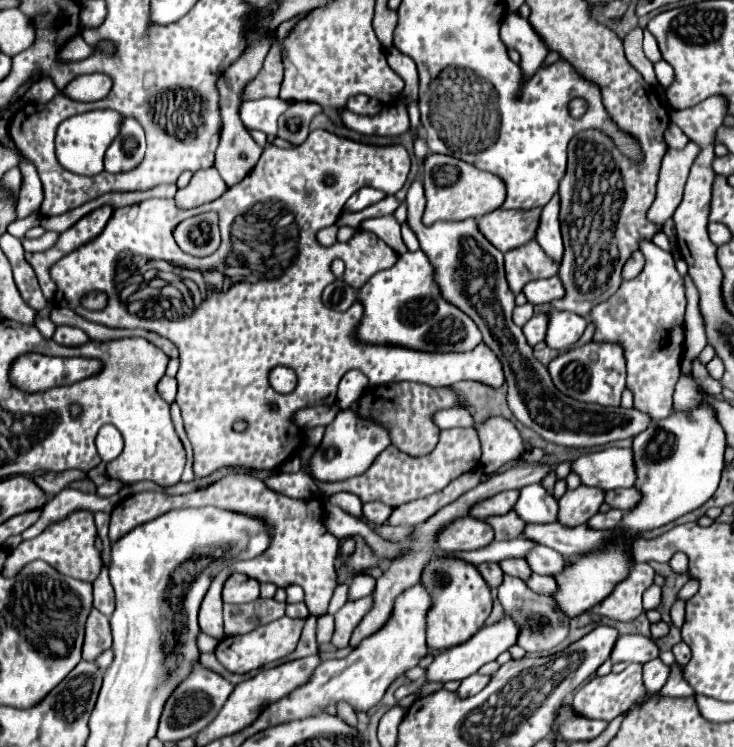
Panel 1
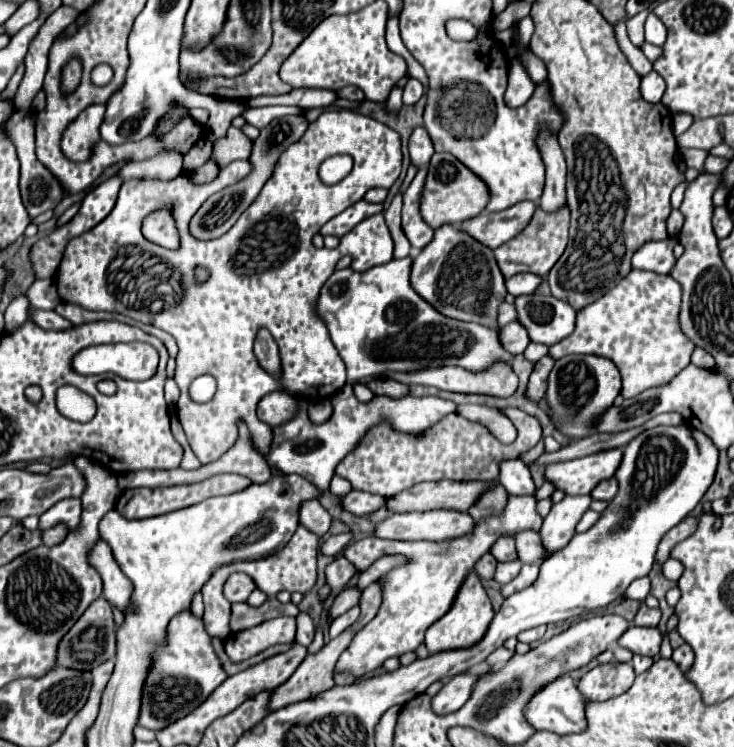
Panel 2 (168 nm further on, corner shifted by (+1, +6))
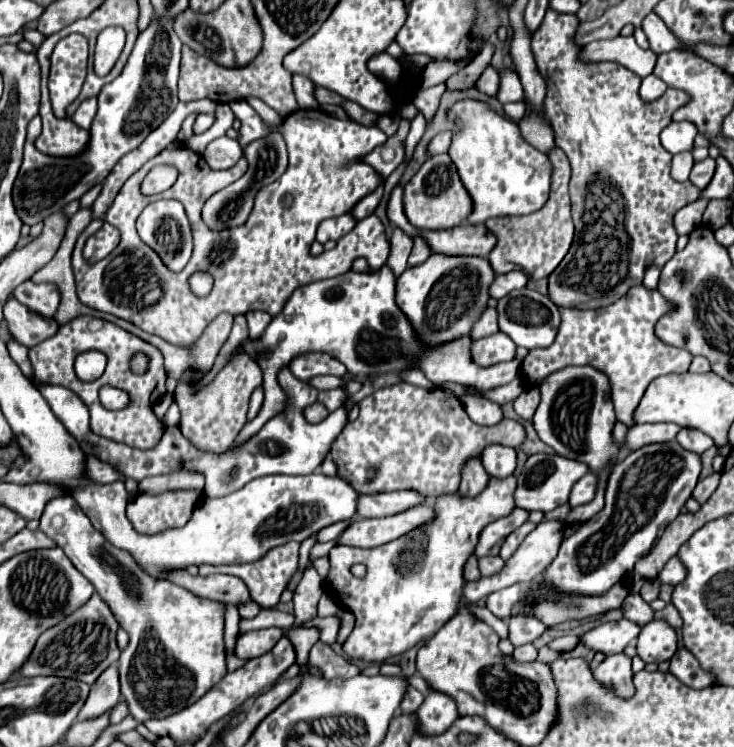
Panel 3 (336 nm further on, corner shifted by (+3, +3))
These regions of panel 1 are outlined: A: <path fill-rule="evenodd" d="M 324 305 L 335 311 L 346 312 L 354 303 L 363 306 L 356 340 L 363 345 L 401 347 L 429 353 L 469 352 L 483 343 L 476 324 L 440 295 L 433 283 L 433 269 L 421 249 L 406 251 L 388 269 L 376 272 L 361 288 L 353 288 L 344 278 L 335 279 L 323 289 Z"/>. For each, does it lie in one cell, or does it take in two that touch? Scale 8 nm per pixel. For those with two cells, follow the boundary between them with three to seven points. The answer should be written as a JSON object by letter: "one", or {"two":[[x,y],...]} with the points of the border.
{"A":"one"}

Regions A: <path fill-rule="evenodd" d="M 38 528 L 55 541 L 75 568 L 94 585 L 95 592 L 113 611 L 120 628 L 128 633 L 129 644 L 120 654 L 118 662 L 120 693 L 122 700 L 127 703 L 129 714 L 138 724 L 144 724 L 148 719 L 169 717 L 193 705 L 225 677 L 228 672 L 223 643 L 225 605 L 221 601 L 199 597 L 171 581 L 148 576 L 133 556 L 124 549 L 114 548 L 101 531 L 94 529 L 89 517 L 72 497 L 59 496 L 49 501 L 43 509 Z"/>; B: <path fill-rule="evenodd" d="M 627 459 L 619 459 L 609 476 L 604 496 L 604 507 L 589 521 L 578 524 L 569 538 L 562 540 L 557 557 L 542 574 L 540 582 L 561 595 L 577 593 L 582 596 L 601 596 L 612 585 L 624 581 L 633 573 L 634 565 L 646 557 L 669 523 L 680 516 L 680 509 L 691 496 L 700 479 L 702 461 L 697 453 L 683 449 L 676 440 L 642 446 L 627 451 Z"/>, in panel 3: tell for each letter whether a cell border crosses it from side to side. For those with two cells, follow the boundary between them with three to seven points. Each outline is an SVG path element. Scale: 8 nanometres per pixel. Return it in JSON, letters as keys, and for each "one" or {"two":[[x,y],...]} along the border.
{"A":"one","B":"one"}

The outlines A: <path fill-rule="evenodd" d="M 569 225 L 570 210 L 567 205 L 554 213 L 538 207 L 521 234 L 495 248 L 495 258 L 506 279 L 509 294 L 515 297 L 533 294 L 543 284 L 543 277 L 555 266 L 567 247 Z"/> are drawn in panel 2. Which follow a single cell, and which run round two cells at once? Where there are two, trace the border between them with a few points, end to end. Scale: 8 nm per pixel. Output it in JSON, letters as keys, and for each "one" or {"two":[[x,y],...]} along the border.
{"A":{"two":[[543,276],[531,271],[525,271],[515,273],[506,279]]}}

